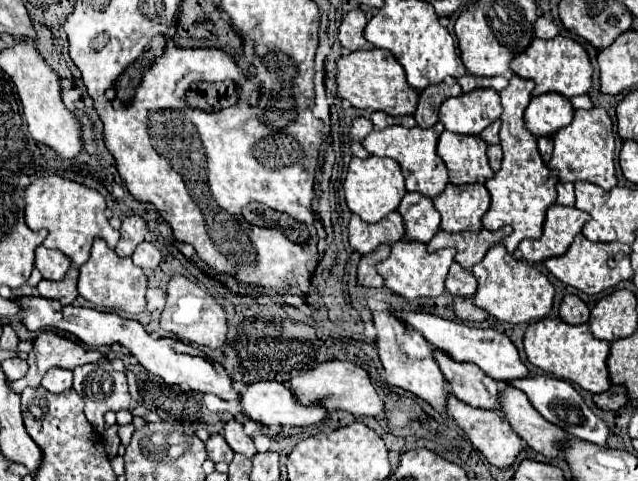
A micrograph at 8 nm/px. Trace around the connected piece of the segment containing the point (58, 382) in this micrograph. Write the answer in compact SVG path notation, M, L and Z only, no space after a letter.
M53 368L45 374L45 378L41 380L41 386L53 394L59 394L67 388L71 388L73 382L73 374L71 370L61 370L61 368Z

